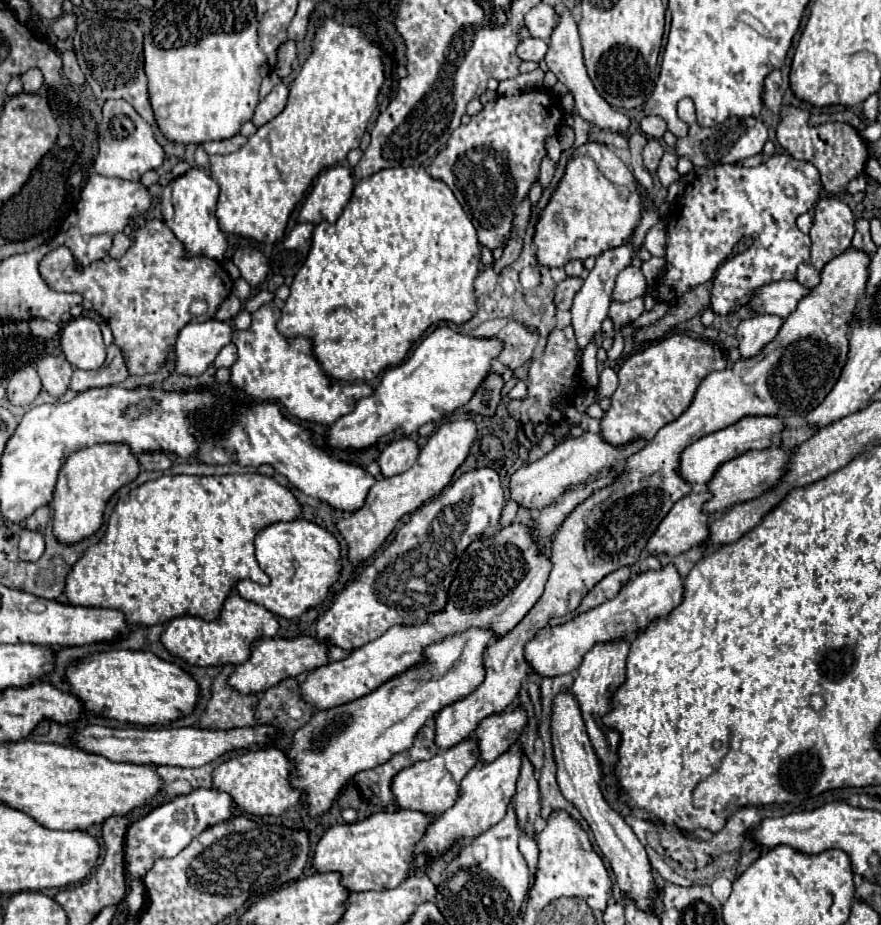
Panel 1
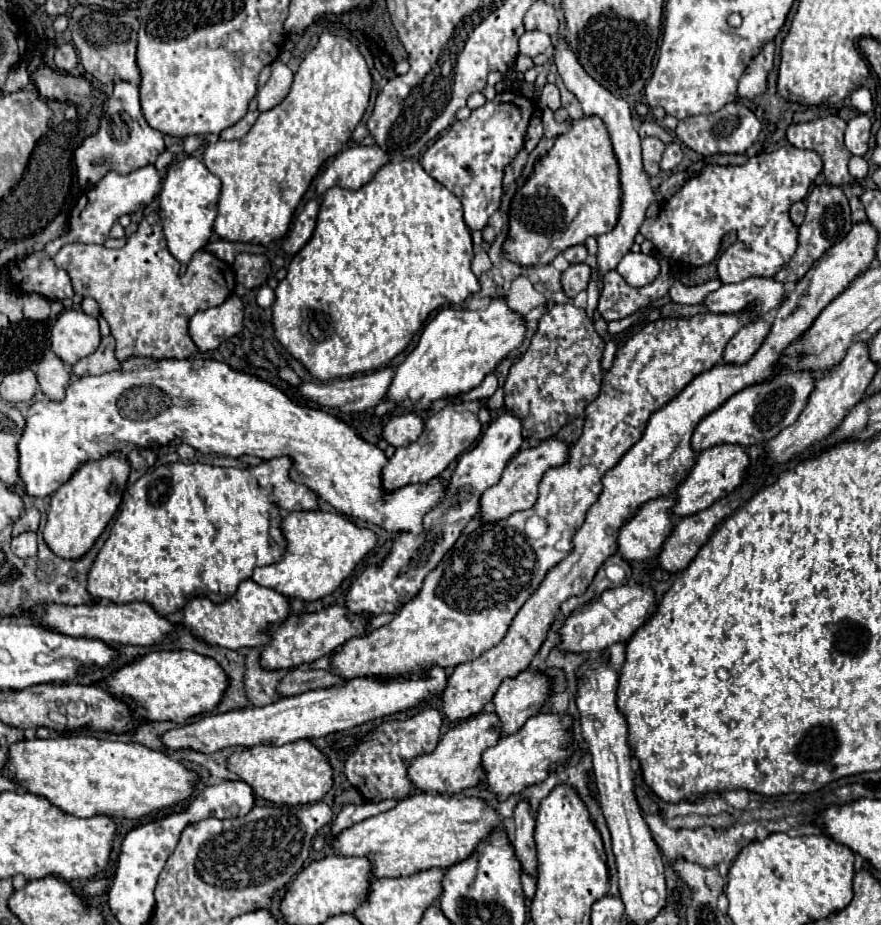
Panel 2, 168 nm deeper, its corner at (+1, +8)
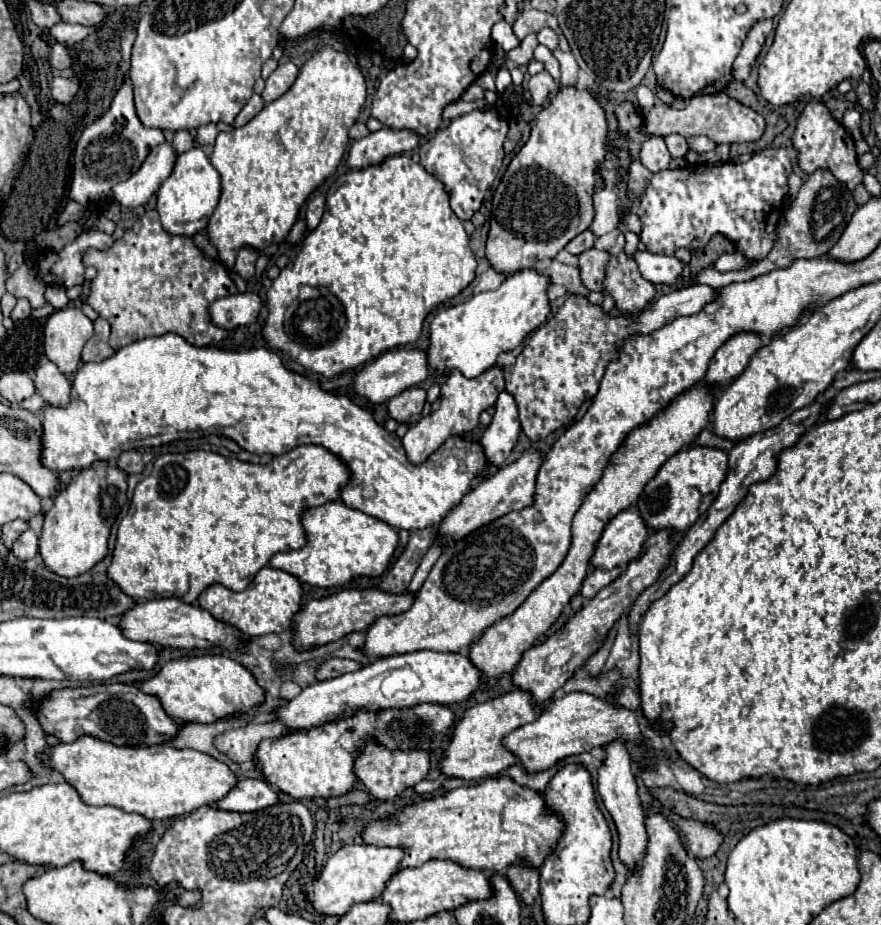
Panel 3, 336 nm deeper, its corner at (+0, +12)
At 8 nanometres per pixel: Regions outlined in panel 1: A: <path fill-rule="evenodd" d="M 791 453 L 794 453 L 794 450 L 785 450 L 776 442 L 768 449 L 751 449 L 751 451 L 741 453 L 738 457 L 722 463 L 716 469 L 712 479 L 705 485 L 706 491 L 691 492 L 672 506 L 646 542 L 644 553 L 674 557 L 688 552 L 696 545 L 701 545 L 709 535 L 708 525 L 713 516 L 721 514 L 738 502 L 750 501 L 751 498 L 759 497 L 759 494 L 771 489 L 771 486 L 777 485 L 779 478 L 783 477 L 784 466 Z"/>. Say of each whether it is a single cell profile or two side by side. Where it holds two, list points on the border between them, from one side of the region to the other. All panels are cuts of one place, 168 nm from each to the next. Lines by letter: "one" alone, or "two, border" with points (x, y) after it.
A: two, border (707, 489), (710, 496), (703, 503), (702, 507), (705, 512), (712, 516)

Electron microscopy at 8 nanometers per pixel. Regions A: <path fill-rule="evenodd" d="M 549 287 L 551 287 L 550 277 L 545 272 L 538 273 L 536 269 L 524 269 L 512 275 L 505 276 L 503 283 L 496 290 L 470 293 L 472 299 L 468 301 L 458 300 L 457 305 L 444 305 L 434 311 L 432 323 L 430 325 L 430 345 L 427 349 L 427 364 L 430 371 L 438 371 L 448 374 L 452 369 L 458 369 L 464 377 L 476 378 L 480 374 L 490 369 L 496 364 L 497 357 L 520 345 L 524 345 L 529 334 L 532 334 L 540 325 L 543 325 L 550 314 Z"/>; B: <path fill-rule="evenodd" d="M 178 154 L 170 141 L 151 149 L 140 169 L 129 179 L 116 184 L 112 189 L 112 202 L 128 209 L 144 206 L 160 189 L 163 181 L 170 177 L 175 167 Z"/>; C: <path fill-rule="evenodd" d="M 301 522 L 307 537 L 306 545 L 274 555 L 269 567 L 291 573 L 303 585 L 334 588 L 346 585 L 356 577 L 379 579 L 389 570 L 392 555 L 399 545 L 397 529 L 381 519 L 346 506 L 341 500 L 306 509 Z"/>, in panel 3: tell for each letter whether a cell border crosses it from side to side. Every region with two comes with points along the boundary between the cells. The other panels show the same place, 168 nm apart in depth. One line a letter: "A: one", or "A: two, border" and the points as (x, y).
A: one
B: one
C: one

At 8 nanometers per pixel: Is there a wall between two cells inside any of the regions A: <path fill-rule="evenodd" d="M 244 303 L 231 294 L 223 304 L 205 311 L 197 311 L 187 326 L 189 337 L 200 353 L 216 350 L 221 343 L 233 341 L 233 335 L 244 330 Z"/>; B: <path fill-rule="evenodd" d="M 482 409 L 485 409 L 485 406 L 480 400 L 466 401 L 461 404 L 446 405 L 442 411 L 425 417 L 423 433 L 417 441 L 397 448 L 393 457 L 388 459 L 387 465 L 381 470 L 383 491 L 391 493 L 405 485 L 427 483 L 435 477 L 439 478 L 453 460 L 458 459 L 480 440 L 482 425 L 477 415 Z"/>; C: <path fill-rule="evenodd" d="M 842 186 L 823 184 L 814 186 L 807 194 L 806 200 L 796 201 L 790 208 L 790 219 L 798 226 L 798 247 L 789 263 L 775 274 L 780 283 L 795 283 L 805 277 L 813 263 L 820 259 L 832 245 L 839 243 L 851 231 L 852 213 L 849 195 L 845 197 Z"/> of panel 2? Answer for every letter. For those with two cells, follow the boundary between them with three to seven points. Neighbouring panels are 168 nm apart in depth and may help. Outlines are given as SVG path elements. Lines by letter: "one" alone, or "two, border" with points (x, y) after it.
A: one
B: one
C: two, border (805, 201), (806, 210), (800, 226)

